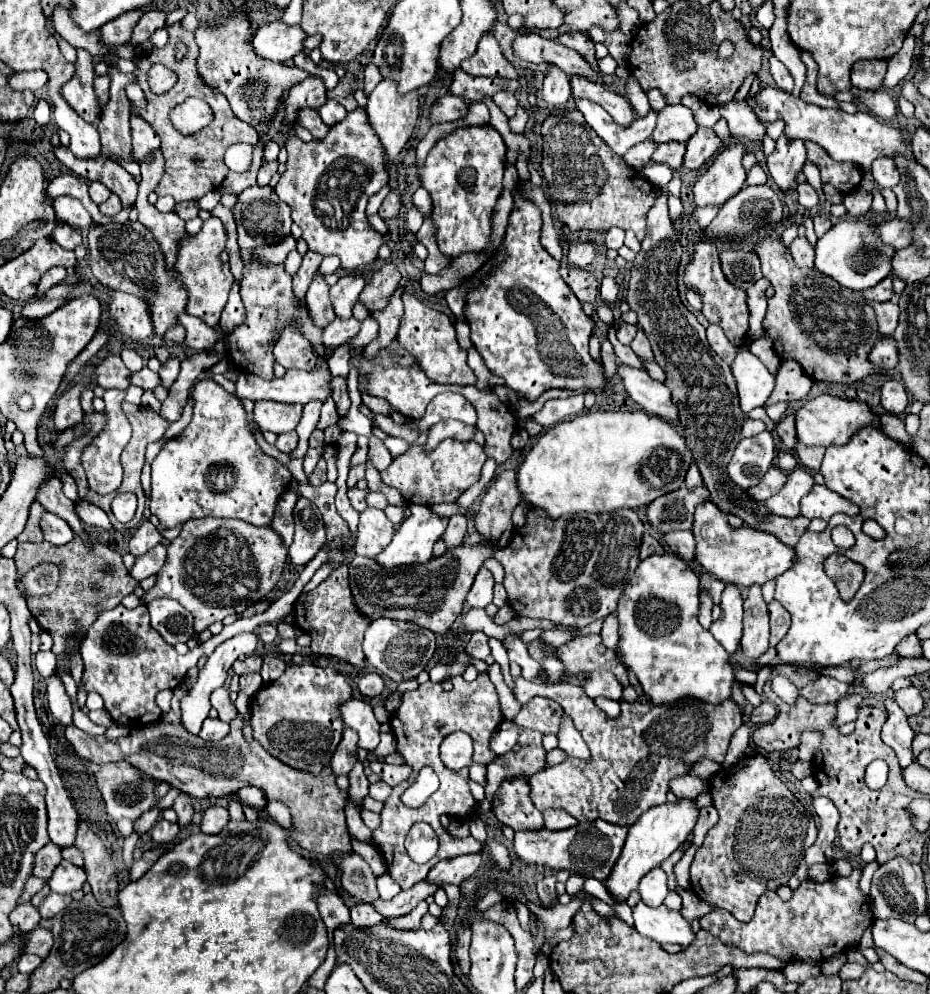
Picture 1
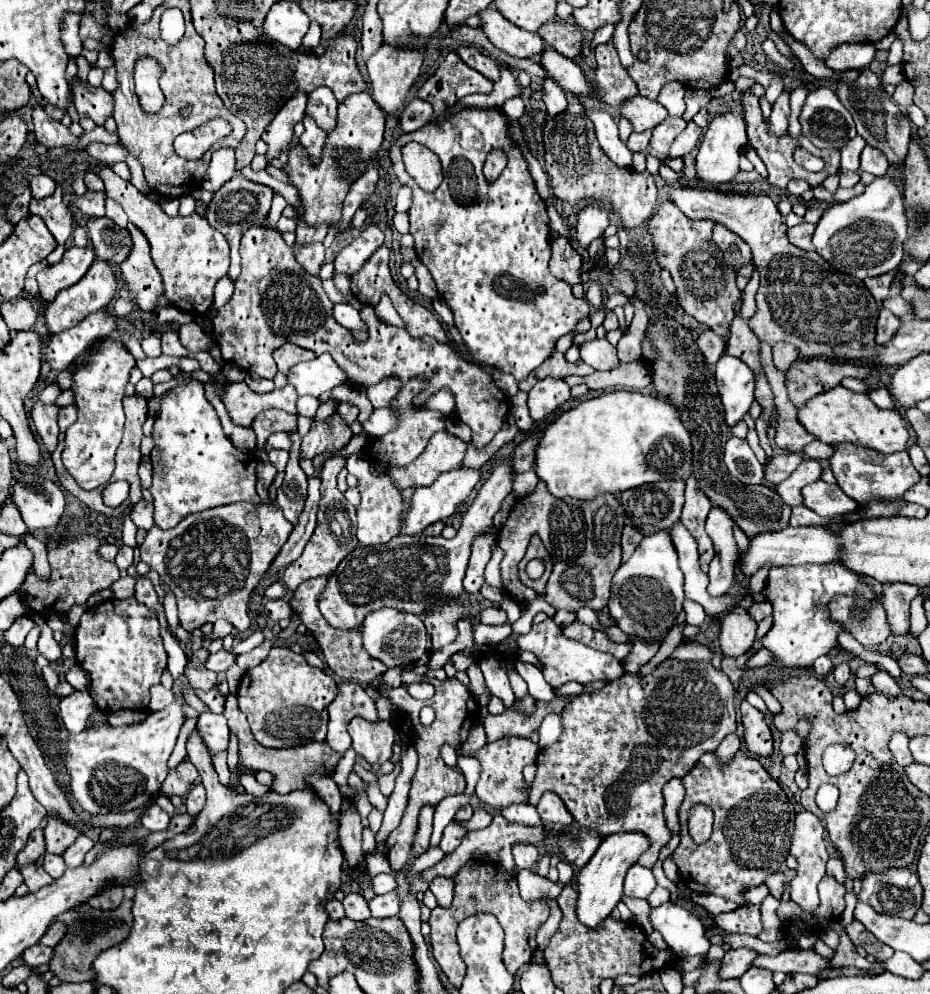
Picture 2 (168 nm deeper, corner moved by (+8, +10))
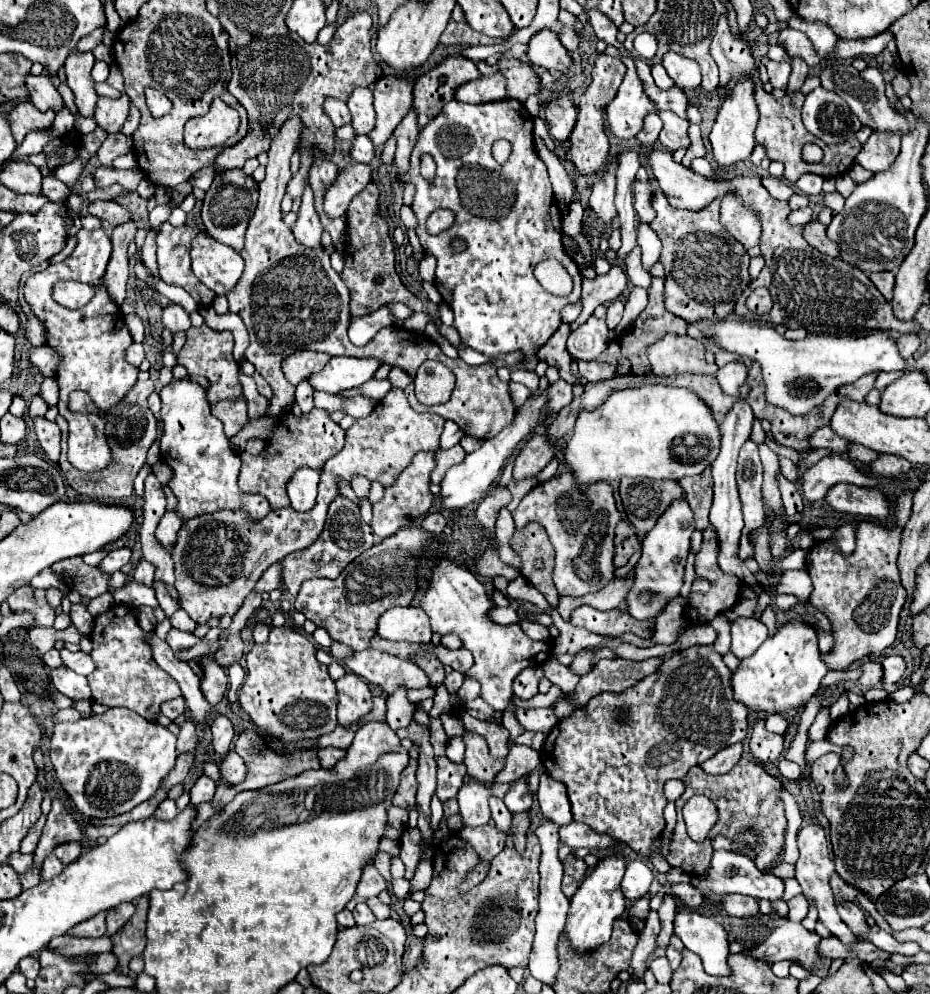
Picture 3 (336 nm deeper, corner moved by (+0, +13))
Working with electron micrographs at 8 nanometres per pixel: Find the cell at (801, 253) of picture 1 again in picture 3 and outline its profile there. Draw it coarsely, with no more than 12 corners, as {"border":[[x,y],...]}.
{"border":[[808,222],[804,238],[818,252],[840,256],[838,244],[826,236],[826,226]]}

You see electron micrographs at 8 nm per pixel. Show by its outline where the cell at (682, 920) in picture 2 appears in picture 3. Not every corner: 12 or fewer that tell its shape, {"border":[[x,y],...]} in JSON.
{"border":[[680,912],[674,932],[706,974],[728,976],[730,936],[714,918]]}

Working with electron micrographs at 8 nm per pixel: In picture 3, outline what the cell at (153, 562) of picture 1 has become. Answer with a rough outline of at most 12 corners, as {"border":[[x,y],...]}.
{"border":[[118,548],[96,566],[104,574],[114,574],[130,562],[132,550]]}

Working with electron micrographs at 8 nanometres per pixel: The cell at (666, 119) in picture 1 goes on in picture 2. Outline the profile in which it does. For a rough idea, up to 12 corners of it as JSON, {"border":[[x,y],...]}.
{"border":[[636,95],[620,107],[634,131],[654,129],[668,117],[658,101]]}

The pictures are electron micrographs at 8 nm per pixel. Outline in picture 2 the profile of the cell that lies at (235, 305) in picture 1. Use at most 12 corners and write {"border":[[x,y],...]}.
{"border":[[234,175],[206,217],[230,243],[227,275],[241,273],[240,237],[268,217],[274,191]]}

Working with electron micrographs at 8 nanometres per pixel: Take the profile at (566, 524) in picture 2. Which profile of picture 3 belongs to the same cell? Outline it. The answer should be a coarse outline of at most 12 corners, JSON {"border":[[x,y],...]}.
{"border":[[564,472],[532,488],[516,528],[544,526],[560,596],[614,580],[608,482]]}

